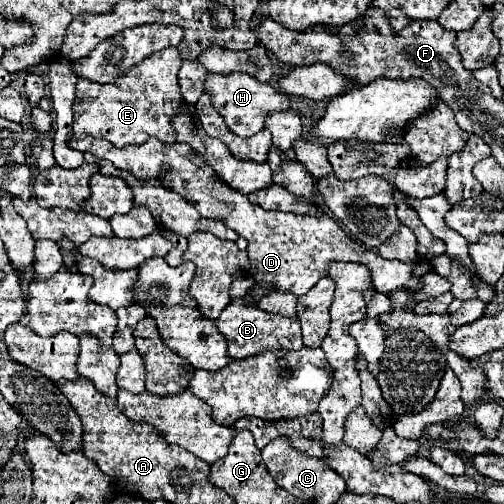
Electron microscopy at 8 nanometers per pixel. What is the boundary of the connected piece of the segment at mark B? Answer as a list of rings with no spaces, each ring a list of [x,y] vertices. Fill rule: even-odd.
[[[232,299],[228,307],[222,309],[220,317],[216,319],[218,331],[228,341],[228,355],[232,359],[242,359],[248,355],[258,355],[262,351],[276,351],[276,349],[300,349],[302,347],[302,325],[300,319],[286,319],[284,315],[274,315],[268,311],[258,309],[256,305],[246,303],[244,299]]]

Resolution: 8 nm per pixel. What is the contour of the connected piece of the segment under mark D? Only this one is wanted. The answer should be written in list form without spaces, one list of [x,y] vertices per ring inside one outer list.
[[[86,135],[84,139],[70,137],[68,147],[78,151],[88,151],[96,157],[112,161],[116,167],[130,171],[136,179],[158,179],[166,189],[182,195],[186,201],[190,201],[196,211],[206,219],[218,219],[228,229],[234,229],[240,237],[248,241],[248,257],[250,257],[250,275],[256,279],[258,289],[256,295],[248,295],[250,303],[256,303],[256,297],[260,297],[268,287],[278,287],[282,291],[290,291],[294,295],[304,295],[308,289],[312,289],[326,273],[328,263],[332,261],[352,261],[352,263],[364,263],[372,277],[376,291],[390,293],[394,289],[410,289],[418,291],[422,287],[420,279],[412,275],[416,263],[400,263],[382,259],[376,251],[372,251],[366,245],[356,243],[332,217],[312,217],[312,215],[296,215],[296,213],[280,213],[280,211],[266,211],[262,207],[256,207],[248,201],[246,195],[234,191],[232,187],[226,187],[218,175],[214,175],[214,169],[204,163],[196,165],[194,149],[190,149],[186,143],[174,143],[162,147],[158,139],[148,139],[142,145],[132,147],[114,147],[106,139],[98,139],[92,135]]]

